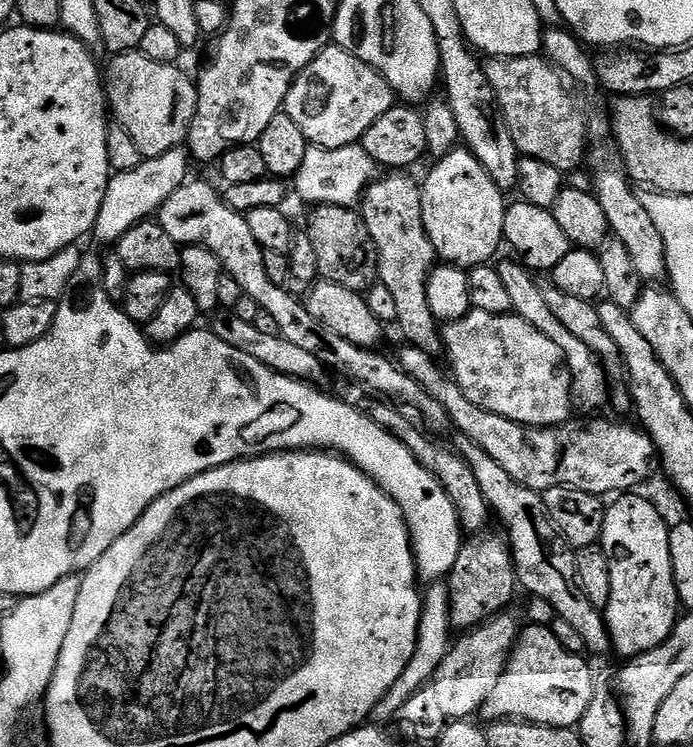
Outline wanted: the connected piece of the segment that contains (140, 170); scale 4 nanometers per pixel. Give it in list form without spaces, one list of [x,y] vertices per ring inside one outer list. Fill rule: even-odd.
[[[179,147],[161,156],[141,159],[134,170],[115,173],[106,186],[106,198],[102,198],[102,210],[98,210],[94,236],[108,246],[115,246],[130,226],[155,217],[166,198],[170,198],[170,194],[174,194],[174,190],[181,188],[189,179],[188,164],[190,157],[187,151]]]

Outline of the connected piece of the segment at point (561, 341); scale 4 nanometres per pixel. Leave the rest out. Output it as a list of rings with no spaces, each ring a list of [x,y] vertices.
[[[511,259],[499,261],[495,267],[509,294],[512,312],[521,316],[526,322],[530,322],[530,326],[534,326],[534,330],[546,334],[546,338],[550,338],[550,342],[554,342],[554,346],[558,346],[564,359],[564,367],[568,369],[568,376],[572,379],[573,409],[577,413],[598,411],[607,400],[610,400],[610,392],[608,396],[610,381],[608,375],[604,373],[603,364],[596,359],[596,355],[584,342],[574,338],[574,334],[570,334],[570,330],[566,330],[566,326],[562,326],[562,322],[558,322],[558,318],[554,318],[550,306],[546,306],[546,298],[542,298],[542,286],[540,282],[536,282],[537,277],[529,272],[519,259]]]

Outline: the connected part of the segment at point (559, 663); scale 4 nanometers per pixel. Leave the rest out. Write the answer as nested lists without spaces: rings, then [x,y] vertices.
[[[537,624],[521,627],[508,665],[502,678],[498,678],[499,715],[530,724],[544,724],[548,728],[575,729],[590,706],[594,687],[594,672],[588,669],[584,658],[583,655],[566,651],[562,642],[554,638],[551,628]]]

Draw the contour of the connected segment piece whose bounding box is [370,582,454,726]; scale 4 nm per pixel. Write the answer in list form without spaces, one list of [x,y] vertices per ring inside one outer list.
[[[444,582],[431,585],[429,592],[425,591],[420,606],[420,625],[418,626],[418,642],[414,650],[414,658],[410,658],[410,666],[398,677],[398,682],[390,686],[388,693],[374,706],[370,720],[373,725],[387,725],[387,720],[395,721],[401,715],[404,707],[413,703],[417,692],[421,691],[431,681],[433,674],[438,670],[442,658],[446,658],[450,641],[454,636],[454,629],[450,622],[450,602],[448,601],[448,586]]]

